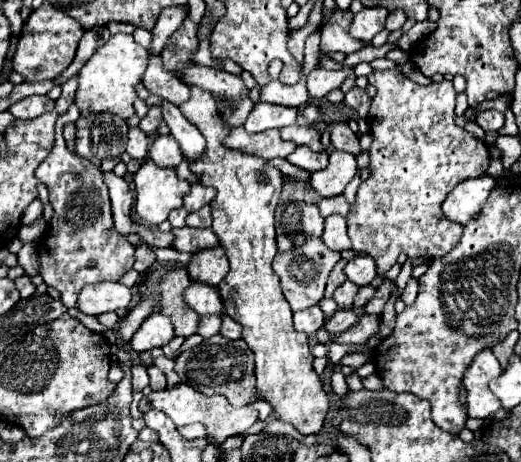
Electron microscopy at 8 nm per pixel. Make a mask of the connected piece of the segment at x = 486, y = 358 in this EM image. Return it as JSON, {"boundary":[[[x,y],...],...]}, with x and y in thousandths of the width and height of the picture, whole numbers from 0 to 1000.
{"boundary":[[[942,753],[923,758],[900,797],[889,810],[889,835],[896,840],[896,866],[900,866],[900,905],[923,905],[935,909],[942,905],[958,883],[962,870],[946,848],[939,848],[939,823],[962,814],[962,792],[954,775],[946,771]]]}

